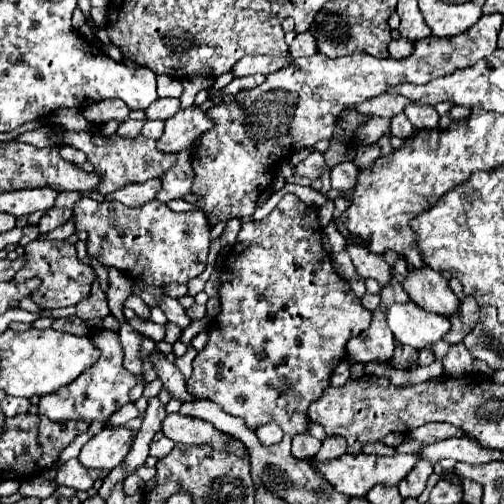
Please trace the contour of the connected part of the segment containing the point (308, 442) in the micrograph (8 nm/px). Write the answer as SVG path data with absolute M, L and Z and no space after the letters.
M309 433L299 435L299 437L293 437L291 453L293 453L297 459L313 459L319 449L321 449L321 441L317 441L315 437L311 437Z

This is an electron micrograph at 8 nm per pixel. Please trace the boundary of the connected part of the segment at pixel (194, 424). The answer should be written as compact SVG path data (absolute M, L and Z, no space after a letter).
M171 413L165 417L161 431L165 437L169 437L175 443L211 443L215 449L227 449L237 453L239 457L245 453L245 447L241 441L235 441L227 437L225 433L217 431L211 423L199 421L197 417L185 417L181 413Z

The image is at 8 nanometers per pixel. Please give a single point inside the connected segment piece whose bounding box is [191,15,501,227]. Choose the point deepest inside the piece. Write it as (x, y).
(237, 160)

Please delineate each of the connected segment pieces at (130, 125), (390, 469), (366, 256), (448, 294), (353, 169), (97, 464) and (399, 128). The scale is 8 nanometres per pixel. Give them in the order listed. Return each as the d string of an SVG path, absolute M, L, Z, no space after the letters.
M125 119L119 129L117 129L117 135L121 137L137 137L141 133L141 127L143 127L143 121L133 121L133 119Z
M345 453L345 457L337 457L335 461L327 461L327 465L317 465L317 461L313 461L315 469L323 473L323 477L339 491L339 493L345 493L349 497L365 497L369 493L371 487L375 485L385 485L385 487L391 487L391 485L399 485L399 481L417 465L421 457L417 453L397 453L397 455L391 455L391 457L381 457L381 455L349 455Z
M349 243L347 245L347 251L359 275L363 275L365 279L371 277L375 279L379 285L387 285L391 281L391 265L383 259L383 255L373 255L369 249L363 249L361 245L355 245L355 243Z
M431 267L411 271L403 285L411 301L429 313L451 317L461 309L461 303L449 289L447 281L441 277L439 271L433 271Z
M353 161L339 163L331 169L331 187L343 191L343 197L347 197L345 191L349 191L357 183L357 175L359 175L359 167Z
M105 427L101 433L97 433L93 439L85 443L85 447L79 453L79 463L85 469L111 471L129 453L133 439L135 433L129 429L111 431L109 427Z
M401 113L399 117L391 119L391 135L401 137L401 139L407 139L407 137L415 135L415 127L413 127L411 121Z

